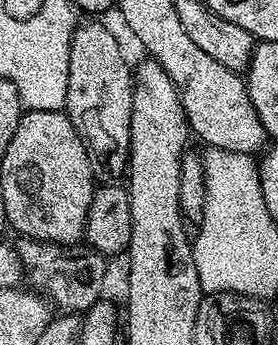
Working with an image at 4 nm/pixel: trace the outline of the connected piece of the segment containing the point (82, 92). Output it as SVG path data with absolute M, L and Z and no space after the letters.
M90 18L85 22L79 23L74 29L72 38L70 39L70 57L68 58L68 94L66 95L66 107L64 109L69 116L72 126L76 126L76 130L80 134L80 138L84 142L84 146L88 150L88 158L90 165L94 171L95 177L98 178L118 178L118 176L127 171L128 161L130 158L130 111L132 110L132 94L134 93L134 78L132 75L131 65L126 65L126 56L122 53L122 48L118 45L118 40L114 37L114 32L110 28L105 28L102 24L97 24L97 19Z

